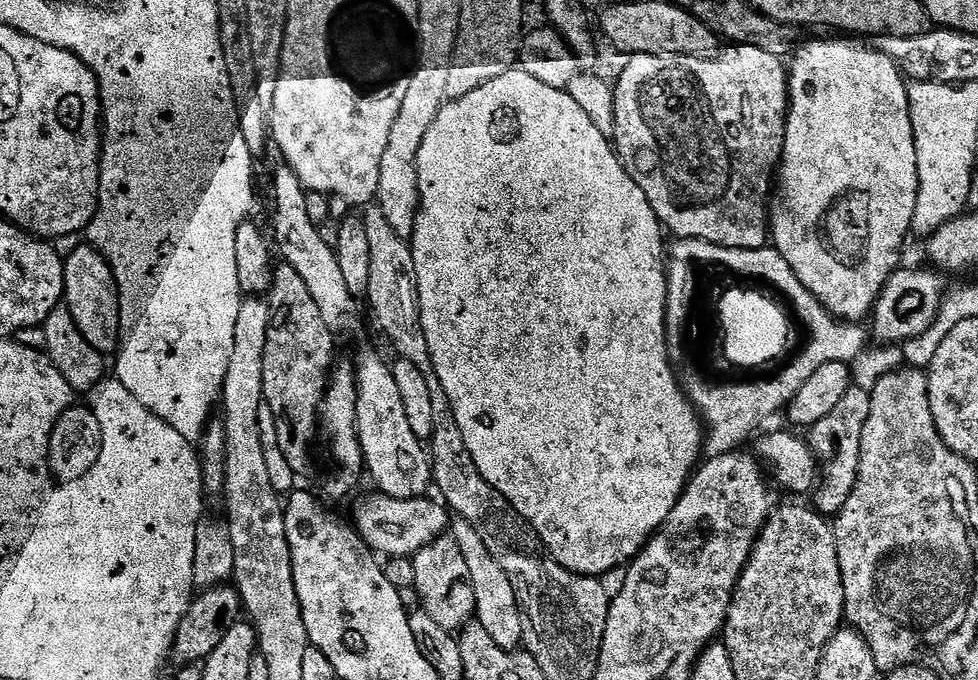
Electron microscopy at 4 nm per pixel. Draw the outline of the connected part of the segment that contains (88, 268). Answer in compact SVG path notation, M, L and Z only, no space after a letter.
M91 246L76 248L64 256L64 299L78 330L100 352L112 354L120 342L120 295L116 279L104 255Z

